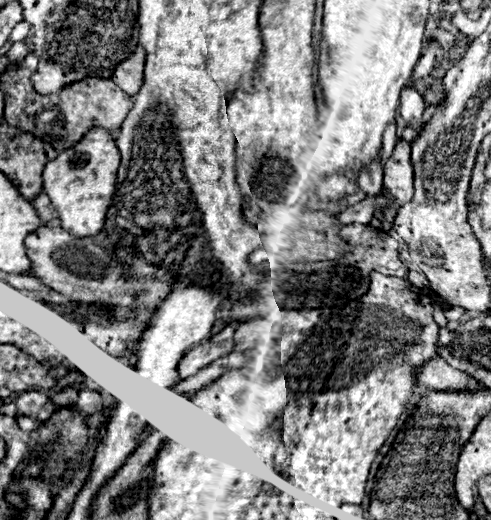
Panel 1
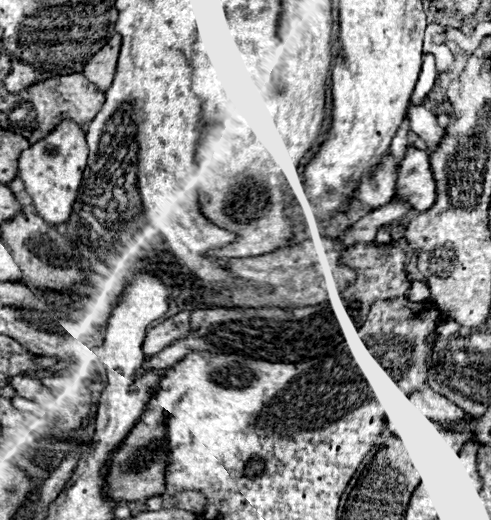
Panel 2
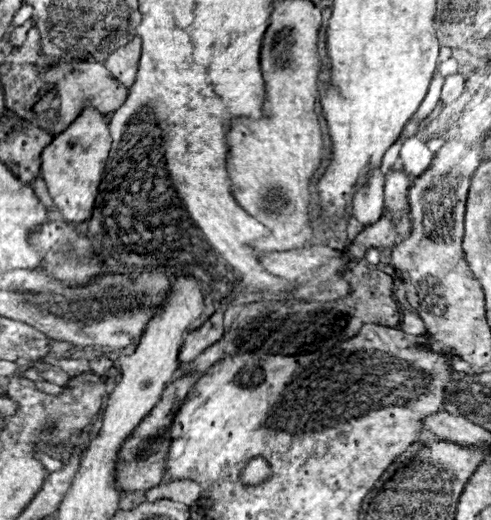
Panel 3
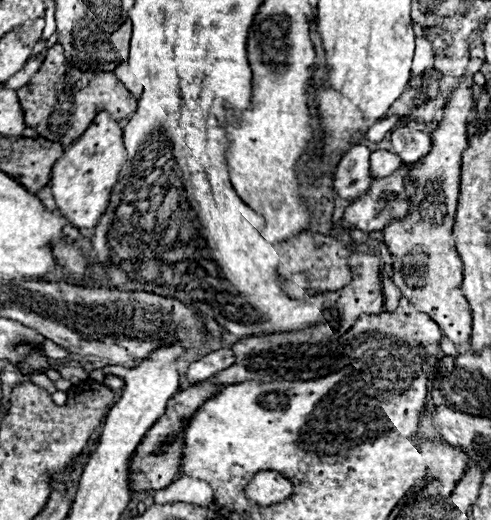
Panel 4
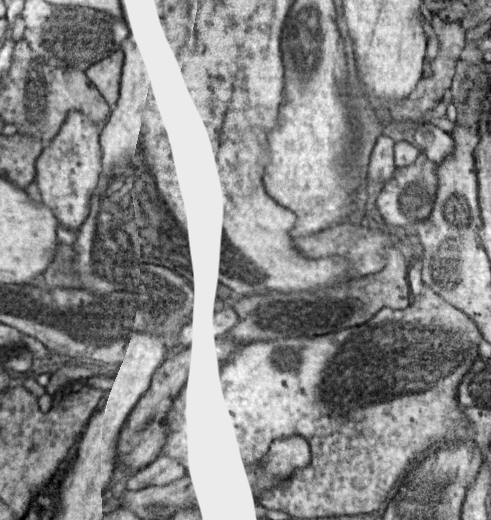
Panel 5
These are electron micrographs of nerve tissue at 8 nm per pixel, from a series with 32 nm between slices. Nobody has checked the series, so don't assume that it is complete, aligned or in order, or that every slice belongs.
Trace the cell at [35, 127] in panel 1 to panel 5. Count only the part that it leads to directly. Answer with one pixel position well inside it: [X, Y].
[19, 96]

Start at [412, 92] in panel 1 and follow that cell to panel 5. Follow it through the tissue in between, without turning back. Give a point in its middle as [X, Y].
[437, 145]

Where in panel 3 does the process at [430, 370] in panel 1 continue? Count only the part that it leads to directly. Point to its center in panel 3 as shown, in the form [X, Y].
[465, 434]

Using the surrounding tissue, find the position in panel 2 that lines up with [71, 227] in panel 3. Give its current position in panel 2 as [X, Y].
[48, 225]

